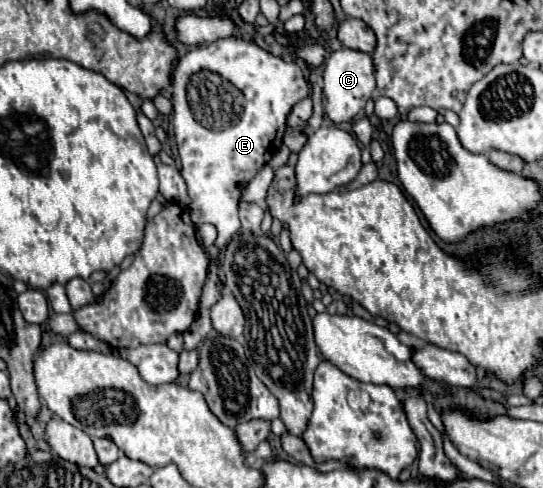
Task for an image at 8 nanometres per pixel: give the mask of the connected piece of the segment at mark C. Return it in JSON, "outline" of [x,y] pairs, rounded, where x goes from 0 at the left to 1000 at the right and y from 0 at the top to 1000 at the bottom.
{"outline":[[[622,100],[611,105],[608,117],[600,121],[597,133],[597,240],[619,256],[648,248],[674,215],[681,203],[685,186],[692,182],[689,166],[689,137],[685,137],[685,117],[667,105],[648,105],[648,100]]]}

